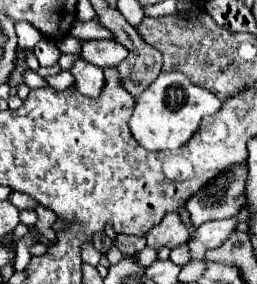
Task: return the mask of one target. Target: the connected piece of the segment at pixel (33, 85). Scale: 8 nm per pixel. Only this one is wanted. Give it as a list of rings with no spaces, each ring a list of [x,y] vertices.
[[[23,71],[23,81],[25,81],[25,85],[29,87],[29,89],[37,89],[37,87],[47,87],[47,83],[45,83],[45,79],[43,77],[39,77],[35,71]]]

